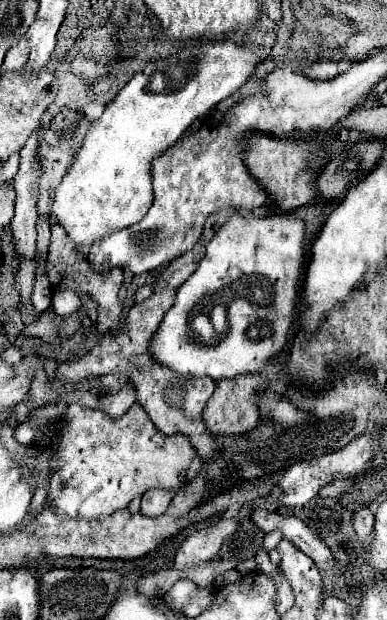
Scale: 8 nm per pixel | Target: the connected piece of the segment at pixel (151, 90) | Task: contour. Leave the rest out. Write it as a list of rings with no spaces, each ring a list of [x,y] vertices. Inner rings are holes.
[[[230,39],[194,41],[184,49],[180,49],[178,55],[160,59],[156,63],[150,63],[146,69],[138,71],[116,95],[116,99],[106,105],[102,117],[92,121],[82,147],[78,149],[60,187],[56,189],[52,215],[58,217],[58,223],[68,231],[76,247],[86,249],[100,237],[138,223],[152,205],[150,161],[168,147],[172,147],[194,119],[206,115],[220,101],[228,99],[246,81],[250,81],[266,59],[268,57],[262,57],[258,47],[248,47],[244,43],[236,43]]]

